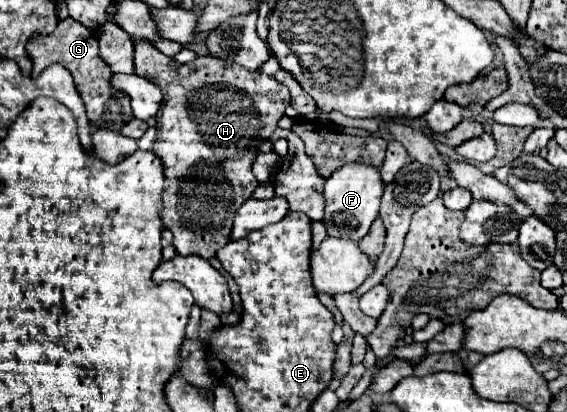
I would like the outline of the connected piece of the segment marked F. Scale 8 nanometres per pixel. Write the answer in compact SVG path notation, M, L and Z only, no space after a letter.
M347 162L339 170L331 174L325 182L325 200L327 200L327 210L325 210L325 224L329 236L341 236L349 240L361 240L367 232L373 220L379 216L379 204L383 196L383 180L379 174L379 166L373 164L363 164L363 162Z

